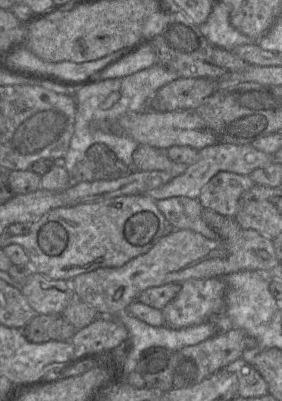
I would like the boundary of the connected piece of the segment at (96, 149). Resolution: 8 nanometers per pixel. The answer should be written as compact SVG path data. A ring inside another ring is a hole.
M96 143L89 147L74 167L71 182L115 180L129 175L133 170L120 161L106 145Z

